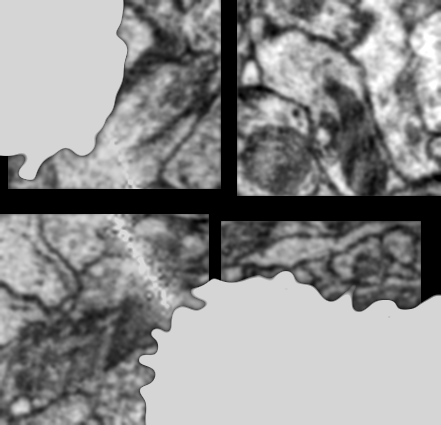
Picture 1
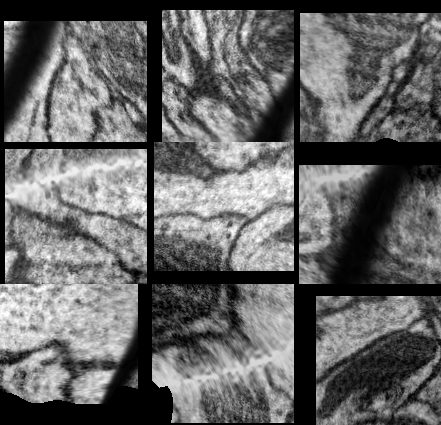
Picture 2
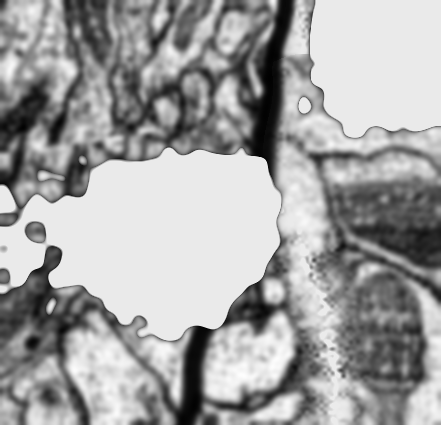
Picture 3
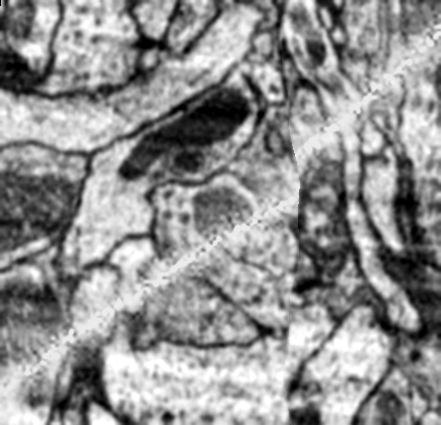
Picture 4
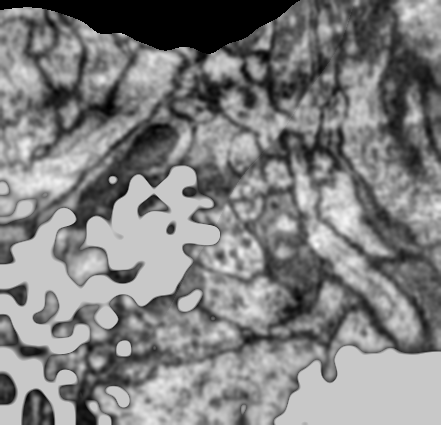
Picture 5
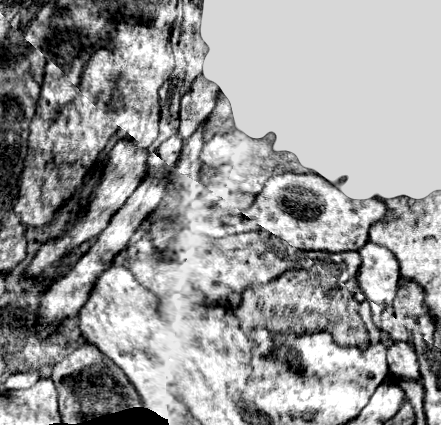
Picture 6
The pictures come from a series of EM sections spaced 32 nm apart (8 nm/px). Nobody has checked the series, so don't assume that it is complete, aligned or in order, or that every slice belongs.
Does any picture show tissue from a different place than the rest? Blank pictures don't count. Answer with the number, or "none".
none

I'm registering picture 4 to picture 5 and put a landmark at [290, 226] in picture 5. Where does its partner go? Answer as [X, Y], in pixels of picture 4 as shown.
[333, 197]

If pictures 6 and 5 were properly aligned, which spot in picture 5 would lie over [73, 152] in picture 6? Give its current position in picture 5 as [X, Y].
[397, 182]

